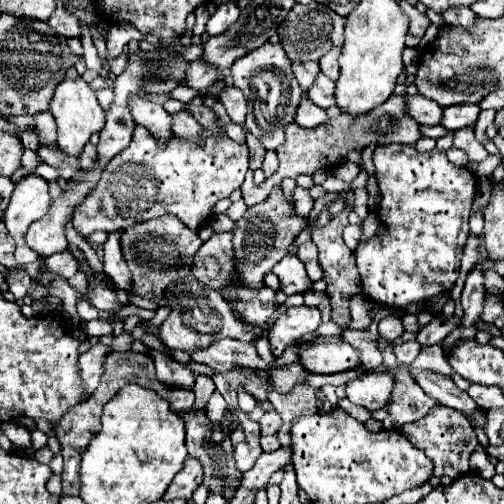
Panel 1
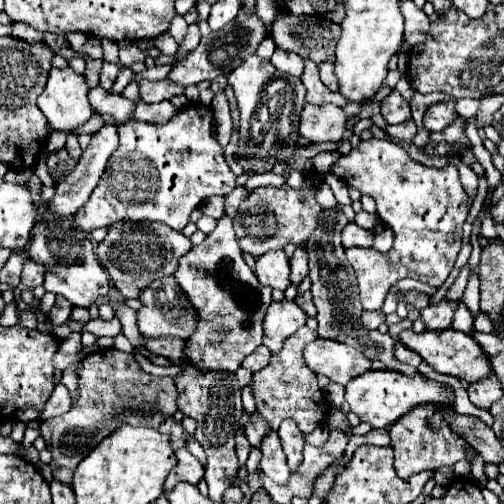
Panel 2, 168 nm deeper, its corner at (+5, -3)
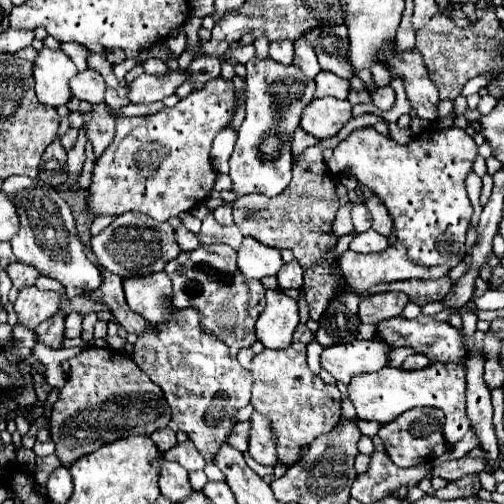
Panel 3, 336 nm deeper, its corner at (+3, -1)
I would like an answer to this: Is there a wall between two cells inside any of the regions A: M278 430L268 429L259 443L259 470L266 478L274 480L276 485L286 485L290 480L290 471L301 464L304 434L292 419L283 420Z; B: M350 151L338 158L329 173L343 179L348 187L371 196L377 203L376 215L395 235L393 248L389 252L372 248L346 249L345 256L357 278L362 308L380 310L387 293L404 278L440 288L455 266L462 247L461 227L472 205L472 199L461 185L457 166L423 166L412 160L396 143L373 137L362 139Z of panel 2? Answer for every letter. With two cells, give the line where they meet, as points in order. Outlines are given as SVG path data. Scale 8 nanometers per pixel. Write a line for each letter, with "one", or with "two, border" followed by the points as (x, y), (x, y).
A: two, border (278, 432), (281, 450), (290, 470)
B: one

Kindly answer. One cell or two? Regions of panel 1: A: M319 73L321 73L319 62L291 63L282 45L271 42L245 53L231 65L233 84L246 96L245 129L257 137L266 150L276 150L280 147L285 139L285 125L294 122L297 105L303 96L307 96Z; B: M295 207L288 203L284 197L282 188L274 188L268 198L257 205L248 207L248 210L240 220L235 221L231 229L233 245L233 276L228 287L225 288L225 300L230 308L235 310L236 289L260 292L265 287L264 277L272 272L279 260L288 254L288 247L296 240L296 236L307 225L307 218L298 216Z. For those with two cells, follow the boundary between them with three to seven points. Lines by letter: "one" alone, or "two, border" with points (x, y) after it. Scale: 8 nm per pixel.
A: two, border (291, 63), (291, 70), (303, 95)
B: one

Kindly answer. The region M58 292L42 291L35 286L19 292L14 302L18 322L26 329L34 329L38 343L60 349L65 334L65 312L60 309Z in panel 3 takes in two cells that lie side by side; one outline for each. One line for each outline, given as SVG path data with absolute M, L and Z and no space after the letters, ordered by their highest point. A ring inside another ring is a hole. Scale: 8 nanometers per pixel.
M35 286L22 289L14 302L18 322L26 329L35 329L60 309L59 295L58 292L45 292Z
M59 309L57 313L53 314L53 317L36 326L34 330L38 337L38 343L43 343L48 348L60 349L65 334L65 320L65 312Z

